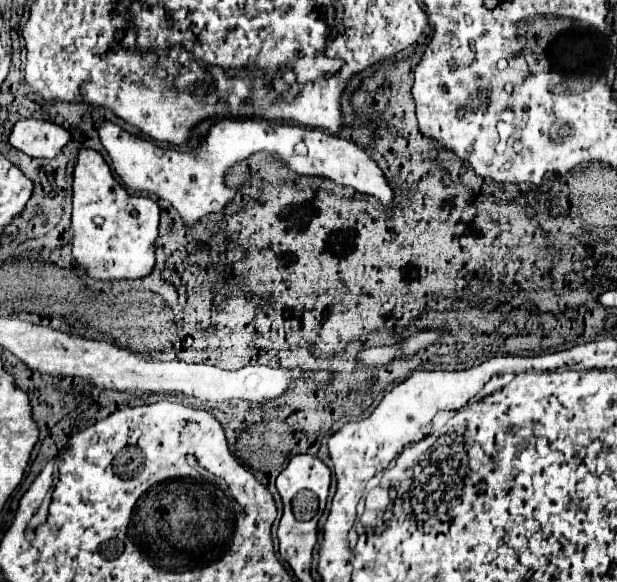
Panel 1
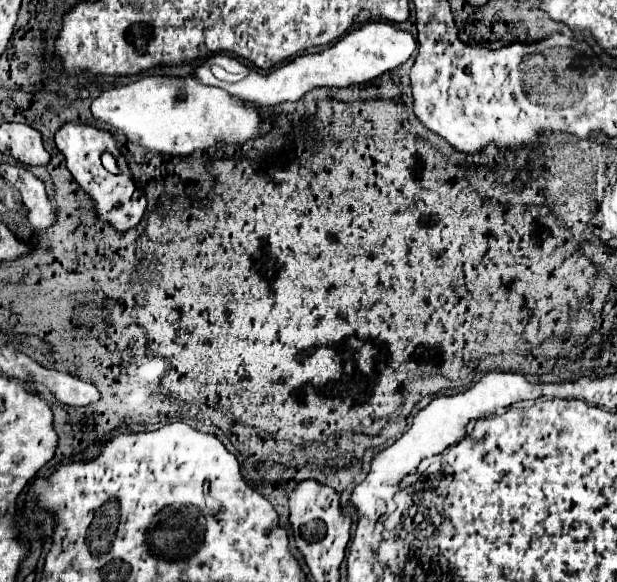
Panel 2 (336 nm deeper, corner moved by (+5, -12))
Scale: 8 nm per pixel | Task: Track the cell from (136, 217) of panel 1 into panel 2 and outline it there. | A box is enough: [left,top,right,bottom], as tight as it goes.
[56,122,146,232]

